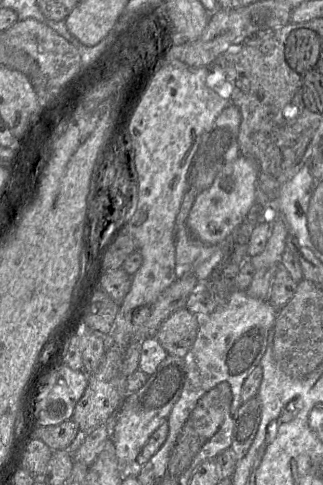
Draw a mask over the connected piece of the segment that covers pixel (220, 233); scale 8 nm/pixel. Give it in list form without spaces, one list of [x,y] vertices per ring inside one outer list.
[[[243,155],[227,164],[218,173],[212,185],[198,193],[195,198],[186,221],[192,235],[207,245],[223,244],[256,203],[257,175],[256,164]]]

